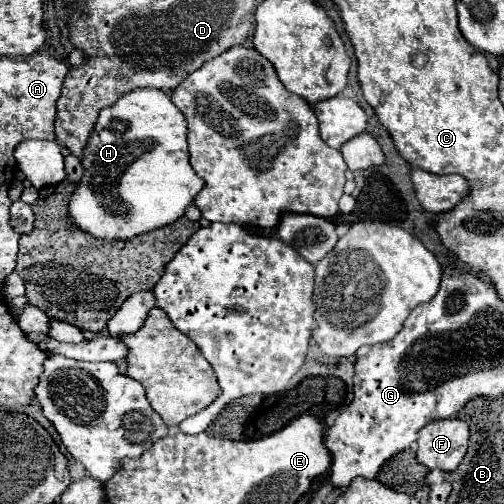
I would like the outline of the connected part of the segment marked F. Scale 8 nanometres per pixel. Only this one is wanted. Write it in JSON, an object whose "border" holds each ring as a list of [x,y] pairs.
{"border":[[[456,417],[434,421],[420,429],[418,461],[428,469],[454,471],[466,455],[468,425]]]}

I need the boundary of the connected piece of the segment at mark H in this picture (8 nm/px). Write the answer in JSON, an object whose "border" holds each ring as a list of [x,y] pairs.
{"border":[[[134,89],[132,93],[120,97],[114,105],[102,109],[88,139],[88,147],[82,151],[84,175],[68,201],[68,217],[72,219],[74,227],[92,235],[94,239],[130,241],[172,225],[184,217],[200,189],[204,189],[204,181],[188,163],[186,133],[186,117],[170,101],[170,95],[158,89]]]}

